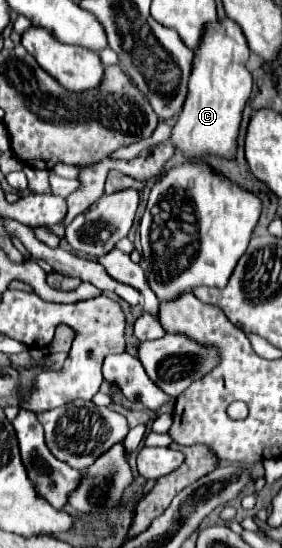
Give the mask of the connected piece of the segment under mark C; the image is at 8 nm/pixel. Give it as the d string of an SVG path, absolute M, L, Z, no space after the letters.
M218 18L218 22L204 24L200 46L194 52L188 98L170 136L172 144L180 148L186 158L194 160L206 154L234 158L242 110L252 88L252 74L246 68L248 58L250 48L246 36L232 18Z

